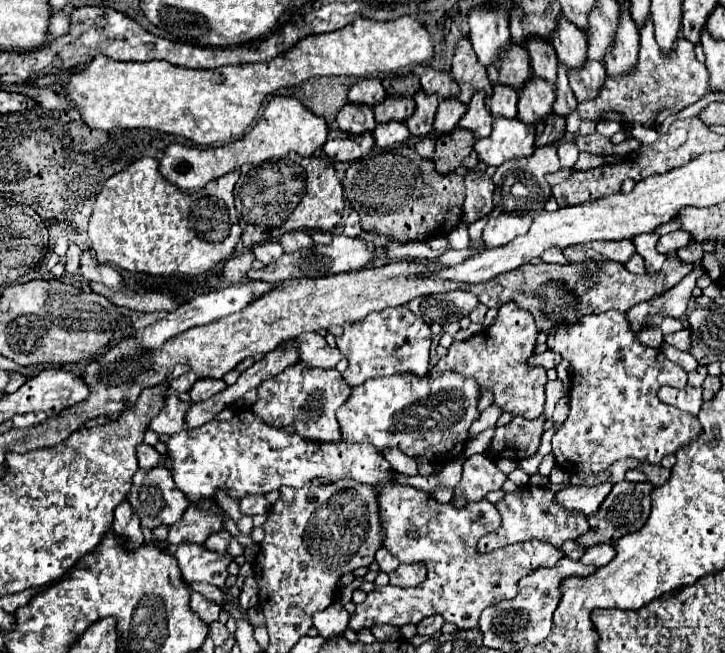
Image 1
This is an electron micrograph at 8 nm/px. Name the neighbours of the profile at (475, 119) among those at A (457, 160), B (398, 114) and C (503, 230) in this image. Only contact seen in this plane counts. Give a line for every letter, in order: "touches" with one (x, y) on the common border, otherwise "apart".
A: touches (468, 129)
B: apart
C: apart

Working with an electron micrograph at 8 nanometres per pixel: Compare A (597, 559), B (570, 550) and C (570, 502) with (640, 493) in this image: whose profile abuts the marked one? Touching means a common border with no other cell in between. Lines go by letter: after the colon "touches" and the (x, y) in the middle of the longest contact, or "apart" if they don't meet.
A: touches (601, 544)
B: touches (581, 545)
C: touches (601, 502)

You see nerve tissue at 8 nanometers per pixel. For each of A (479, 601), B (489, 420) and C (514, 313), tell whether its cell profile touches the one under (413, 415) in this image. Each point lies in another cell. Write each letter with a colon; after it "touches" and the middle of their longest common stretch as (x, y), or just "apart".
A: touches (362, 441)
B: touches (472, 425)
C: touches (461, 375)

